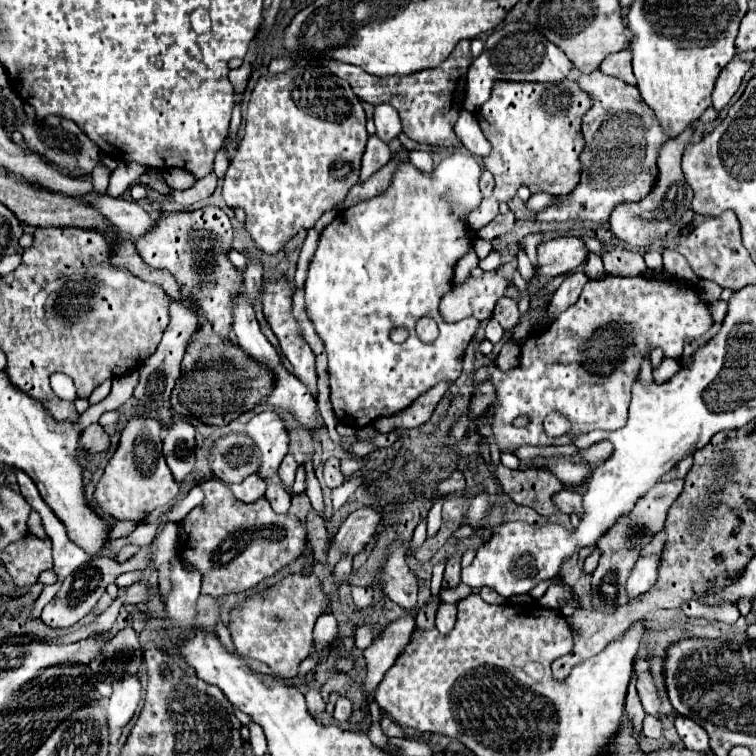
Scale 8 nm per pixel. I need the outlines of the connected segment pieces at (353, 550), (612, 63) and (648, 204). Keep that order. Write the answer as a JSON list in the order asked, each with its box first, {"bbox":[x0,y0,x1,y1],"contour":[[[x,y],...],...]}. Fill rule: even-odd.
[{"bbox":[328,508,380,566],"contour":[[[360,508],[354,510],[338,528],[334,542],[330,544],[330,554],[328,554],[328,566],[336,566],[336,562],[344,556],[356,556],[364,550],[364,546],[370,542],[376,524],[380,520],[380,512],[374,512],[372,508]]]},{"bbox":[600,50,636,86],"contour":[[[622,50],[618,54],[610,54],[602,62],[600,70],[604,70],[606,74],[612,74],[612,76],[636,86],[636,78],[634,78],[634,72],[632,72],[632,52],[630,50]]]},{"bbox":[612,128,694,246],"contour":[[[688,128],[680,138],[668,140],[662,144],[658,152],[658,182],[652,188],[652,192],[638,202],[632,204],[620,204],[612,212],[612,232],[616,238],[628,242],[630,246],[650,246],[666,236],[666,232],[676,224],[682,214],[688,210],[688,202],[692,202],[692,190],[686,184],[686,178],[680,168],[680,158],[684,152],[684,146],[690,142],[694,128]],[[678,190],[678,192],[676,192]]]}]

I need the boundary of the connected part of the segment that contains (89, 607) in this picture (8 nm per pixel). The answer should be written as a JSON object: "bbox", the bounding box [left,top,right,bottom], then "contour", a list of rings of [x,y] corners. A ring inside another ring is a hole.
{"bbox":[40,548,148,628],"contour":[[[140,548],[140,552],[136,552],[130,560],[126,560],[122,564],[118,564],[112,558],[92,558],[88,562],[84,562],[70,576],[64,578],[64,582],[62,582],[58,594],[54,596],[54,600],[44,606],[42,616],[40,616],[42,622],[50,628],[70,628],[72,624],[76,624],[78,620],[82,620],[86,614],[90,614],[94,610],[100,596],[106,592],[108,584],[114,584],[120,574],[130,572],[130,570],[148,568],[148,564],[144,564],[144,556],[148,556],[148,548]]]}

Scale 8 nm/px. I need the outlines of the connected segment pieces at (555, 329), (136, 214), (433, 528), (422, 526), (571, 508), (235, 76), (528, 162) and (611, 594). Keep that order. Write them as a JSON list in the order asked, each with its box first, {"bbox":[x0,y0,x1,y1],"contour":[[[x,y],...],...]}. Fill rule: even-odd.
[{"bbox":[474,276,712,452],"contour":[[[606,276],[602,280],[590,280],[578,302],[570,306],[566,312],[562,312],[540,336],[530,334],[528,340],[522,344],[522,356],[520,364],[508,372],[502,372],[498,366],[484,366],[476,370],[476,380],[474,384],[492,378],[496,386],[496,402],[500,404],[496,414],[494,414],[494,438],[500,448],[500,452],[512,452],[518,446],[530,444],[530,446],[540,446],[540,444],[552,444],[552,446],[562,446],[570,444],[572,436],[586,434],[590,430],[602,428],[602,430],[618,430],[626,424],[628,416],[628,404],[630,404],[630,388],[634,384],[634,376],[640,370],[642,356],[650,350],[660,346],[664,350],[666,358],[680,358],[682,356],[682,346],[686,336],[700,336],[712,326],[712,316],[708,306],[700,300],[698,292],[678,284],[678,282],[658,282],[658,280],[648,280],[646,276],[634,276],[634,278],[624,278],[624,276]],[[552,410],[558,410],[566,414],[572,422],[572,432],[562,436],[562,438],[550,438],[546,436],[542,428],[542,418],[546,418]],[[518,416],[528,418],[528,426],[516,428],[512,420]]]},{"bbox":[82,194,156,238],"contour":[[[86,194],[82,198],[92,202],[94,208],[100,210],[128,238],[144,236],[144,232],[150,232],[152,224],[156,224],[156,220],[134,200],[110,198],[104,194]]]},{"bbox":[427,496,447,536],"contour":[[[447,496],[440,497],[437,499],[428,512],[427,515],[427,536],[434,536],[441,527],[442,524],[442,516],[441,516],[441,507],[443,506],[443,502],[446,500]]]},{"bbox":[408,520,426,556],"contour":[[[422,520],[422,522],[416,526],[414,536],[412,536],[412,540],[410,540],[408,554],[410,554],[410,556],[414,556],[414,552],[424,544],[424,540],[426,540],[426,520]]]},{"bbox":[552,490,584,516],"contour":[[[562,490],[556,496],[552,496],[552,500],[564,514],[578,514],[578,516],[584,514],[582,494],[576,494],[576,492],[570,492],[570,490]]]},{"bbox":[230,64,250,90],"contour":[[[242,64],[238,70],[230,70],[230,82],[234,86],[234,90],[246,90],[246,80],[248,80],[248,74],[250,74],[250,64]]]},{"bbox":[468,80,592,230],"contour":[[[562,80],[554,84],[518,84],[518,82],[496,82],[490,100],[480,108],[480,128],[488,142],[492,144],[490,154],[484,158],[484,168],[494,176],[494,194],[484,198],[480,206],[468,214],[468,226],[472,230],[480,230],[498,214],[498,204],[508,202],[516,196],[520,186],[528,186],[530,192],[546,192],[546,194],[570,194],[576,184],[580,182],[580,152],[584,150],[584,136],[582,136],[582,116],[592,106],[592,98],[578,88],[576,82]]]},{"bbox":[592,480,684,612],"contour":[[[672,480],[672,482],[658,482],[654,488],[650,488],[640,500],[634,504],[630,514],[624,514],[620,522],[616,522],[600,540],[596,542],[600,550],[600,562],[598,568],[592,574],[592,604],[596,610],[602,612],[614,612],[616,608],[628,604],[628,592],[626,592],[626,580],[640,558],[640,550],[646,548],[656,532],[664,528],[666,514],[672,506],[672,502],[680,496],[684,486],[684,480]]]}]

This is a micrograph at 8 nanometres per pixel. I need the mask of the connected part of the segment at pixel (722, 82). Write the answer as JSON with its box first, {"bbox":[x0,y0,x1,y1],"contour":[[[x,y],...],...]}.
{"bbox":[712,58,752,112],"contour":[[[734,58],[732,62],[728,62],[728,66],[720,72],[718,80],[716,80],[716,88],[712,92],[712,106],[720,112],[736,94],[736,90],[740,88],[740,82],[744,78],[744,74],[748,72],[748,68],[752,66],[752,62],[742,60],[742,58]]]}

